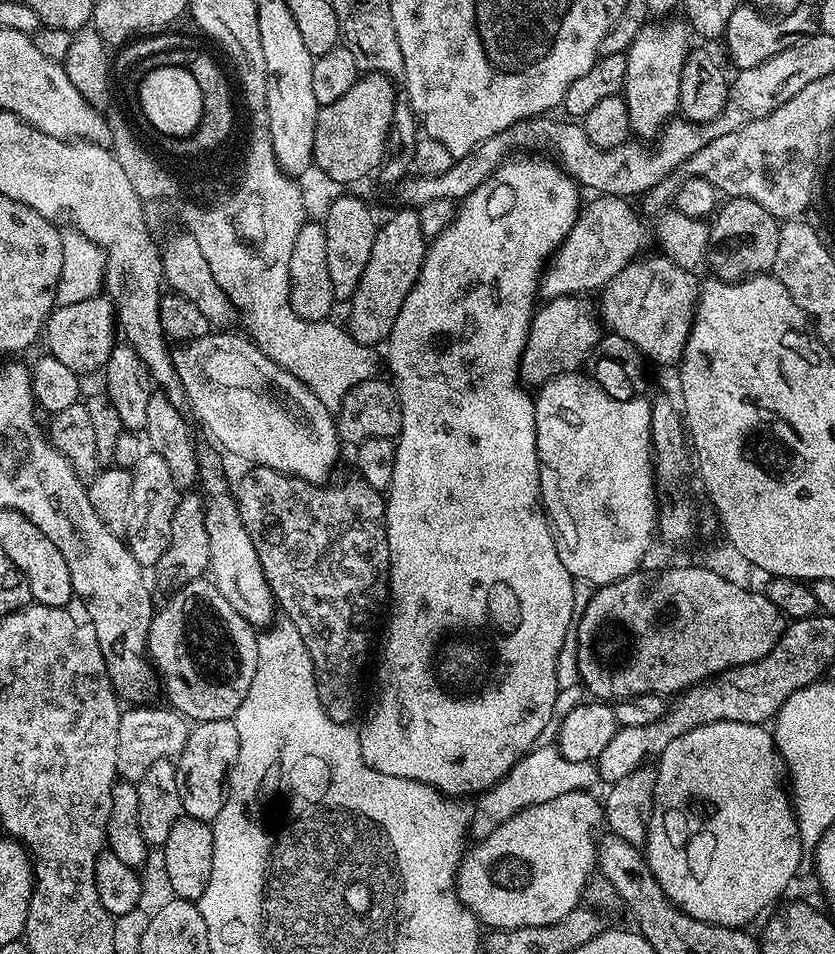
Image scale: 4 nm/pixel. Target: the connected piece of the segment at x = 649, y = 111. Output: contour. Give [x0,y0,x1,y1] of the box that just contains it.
[622,18,690,138]

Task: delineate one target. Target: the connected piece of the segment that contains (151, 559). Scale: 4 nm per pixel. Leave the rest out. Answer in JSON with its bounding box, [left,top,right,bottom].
[126,451,178,566]

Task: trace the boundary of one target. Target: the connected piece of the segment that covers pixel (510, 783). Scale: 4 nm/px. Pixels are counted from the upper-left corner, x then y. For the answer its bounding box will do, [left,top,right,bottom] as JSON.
[470,746,597,841]

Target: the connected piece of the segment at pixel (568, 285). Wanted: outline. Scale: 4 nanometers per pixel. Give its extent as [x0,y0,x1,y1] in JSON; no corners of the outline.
[539,195,648,301]

